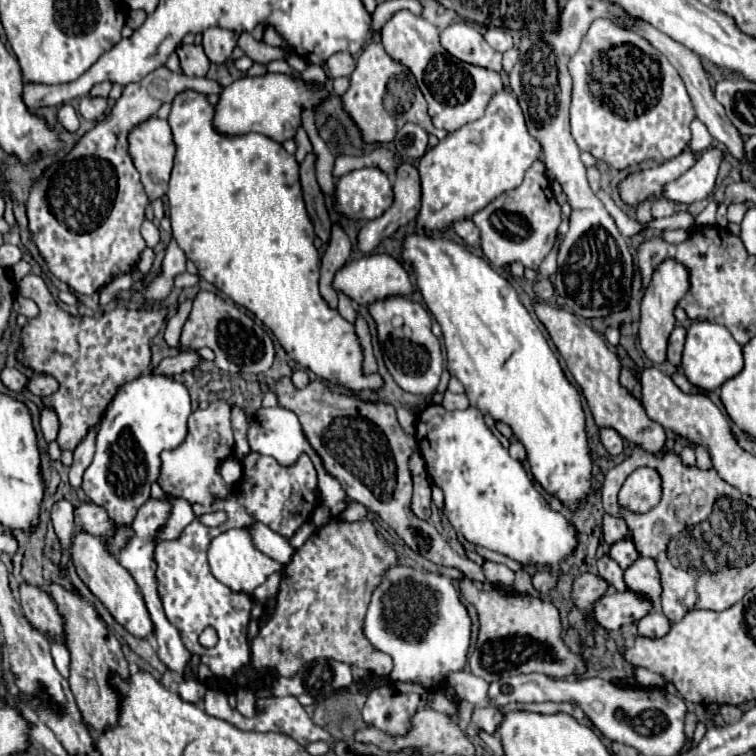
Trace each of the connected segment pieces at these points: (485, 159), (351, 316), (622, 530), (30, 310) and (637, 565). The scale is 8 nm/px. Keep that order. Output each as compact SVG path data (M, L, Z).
M499 92L487 104L481 120L465 124L447 134L435 148L419 160L421 174L421 212L419 228L443 230L455 220L471 218L477 210L493 202L499 194L513 190L523 182L527 168L541 158L537 138L531 138L521 106L511 92Z
M339 294L339 314L347 320L347 322L355 322L355 318L357 318L357 312L353 310L353 306L351 306L351 300L345 296L345 294Z
M605 514L603 516L603 536L605 536L607 544L613 544L621 538L627 538L629 530L627 530L627 524L623 522L623 518L615 518L611 514Z
M15 296L13 308L17 310L17 314L23 314L23 316L27 316L27 318L37 316L37 312L39 312L37 304L35 304L33 300L29 300L29 298L23 298L23 296Z
M639 556L627 570L625 570L625 584L629 590L647 596L649 600L657 600L661 596L659 572L653 558Z

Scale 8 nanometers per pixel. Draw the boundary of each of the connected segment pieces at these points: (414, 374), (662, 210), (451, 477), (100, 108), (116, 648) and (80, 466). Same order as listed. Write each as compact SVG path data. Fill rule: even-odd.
M389 296L385 300L377 300L369 304L369 314L373 316L377 324L377 338L383 354L383 362L393 376L393 380L411 394L429 396L435 392L441 372L443 372L443 354L441 344L431 332L431 316L429 312L419 304L405 296ZM395 316L401 318L401 322L395 322Z
M659 200L652 204L651 212L655 218L663 218L663 216L671 216L679 210L687 210L687 204L677 204L677 202L669 202L669 200Z
M429 404L417 418L417 446L425 458L427 474L433 484L443 490L445 496L445 516L451 526L461 534L467 542L475 546L483 546L495 552L501 552L517 562L533 564L533 566L551 566L563 560L577 546L577 536L573 526L565 520L563 514L555 512L543 494L535 488L531 474L523 468L519 460L509 456L509 450L501 446L495 434L483 420L483 412L475 406L467 410L447 412L439 404Z
M85 96L81 98L81 106L79 112L83 118L87 120L99 120L105 114L107 108L107 100L105 98L93 98L93 96Z
M51 584L45 588L49 596L55 600L59 614L63 616L63 632L65 632L65 646L71 654L71 676L69 686L75 696L75 702L83 714L83 720L89 724L95 734L103 732L107 726L117 722L117 708L119 708L119 694L107 684L111 672L117 672L123 680L129 678L129 664L123 656L119 640L107 630L105 622L99 618L95 606L83 598L83 594L75 588L67 590L59 584Z
M97 428L89 430L87 438L85 438L85 440L75 448L75 452L73 452L73 464L71 464L71 470L69 470L69 482L71 482L73 488L79 488L79 486L81 486L83 472L85 472L87 466L93 462L95 432L97 432Z

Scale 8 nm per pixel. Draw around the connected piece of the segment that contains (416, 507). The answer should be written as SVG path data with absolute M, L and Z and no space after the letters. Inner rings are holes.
M427 474L413 476L413 512L427 520L431 516L431 480Z

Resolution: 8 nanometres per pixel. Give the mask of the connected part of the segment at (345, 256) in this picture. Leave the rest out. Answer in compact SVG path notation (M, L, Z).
M333 226L329 246L321 258L321 280L319 280L321 296L333 310L337 308L337 292L333 292L331 280L335 272L349 260L349 254L351 254L351 242L347 234L339 226Z

